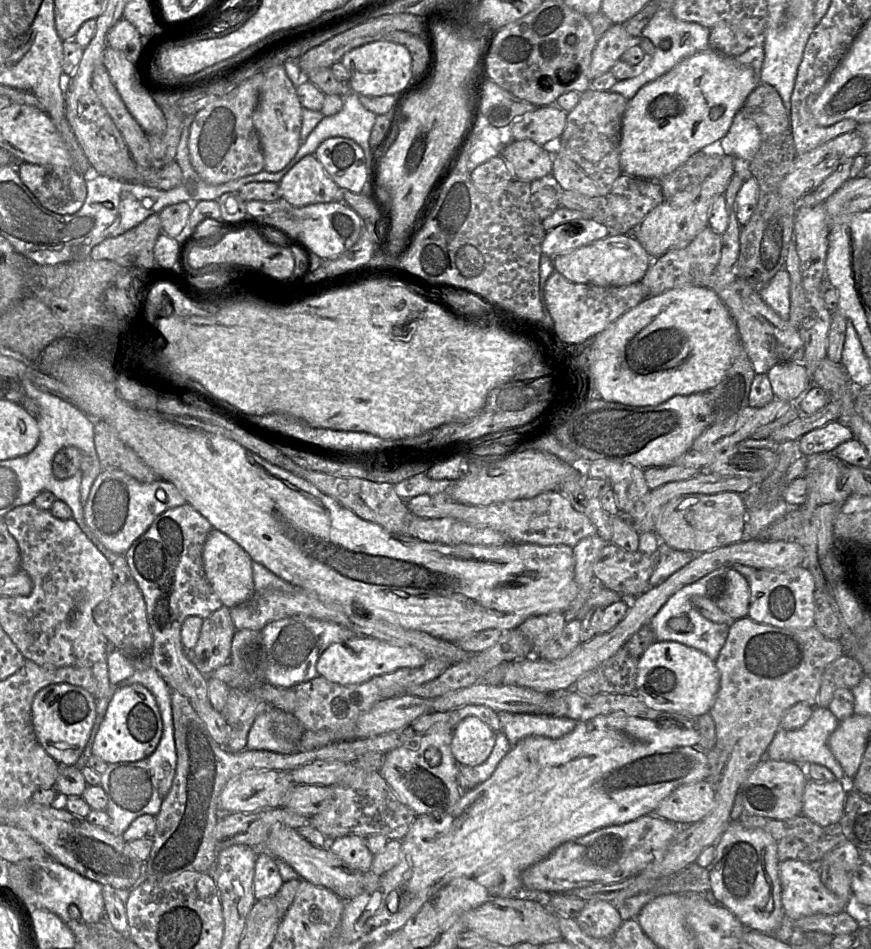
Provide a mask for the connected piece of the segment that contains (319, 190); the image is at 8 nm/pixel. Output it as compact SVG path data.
M314 154L296 163L278 185L280 197L293 207L344 201L344 190L325 172Z

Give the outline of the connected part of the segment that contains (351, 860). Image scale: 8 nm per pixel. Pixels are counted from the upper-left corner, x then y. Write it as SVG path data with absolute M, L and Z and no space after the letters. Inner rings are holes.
M347 835L333 839L330 850L350 866L368 871L372 867L374 855L369 850L367 837Z

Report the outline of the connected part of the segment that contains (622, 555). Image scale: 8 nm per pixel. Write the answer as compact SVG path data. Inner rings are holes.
M607 543L595 561L593 572L603 586L625 597L637 597L651 588L650 577L659 563L659 553L659 548L647 554L640 551L630 552L614 543Z

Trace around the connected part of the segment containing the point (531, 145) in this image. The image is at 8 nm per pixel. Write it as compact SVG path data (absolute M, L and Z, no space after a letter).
M512 140L500 155L519 181L533 183L552 174L552 154L531 140Z

